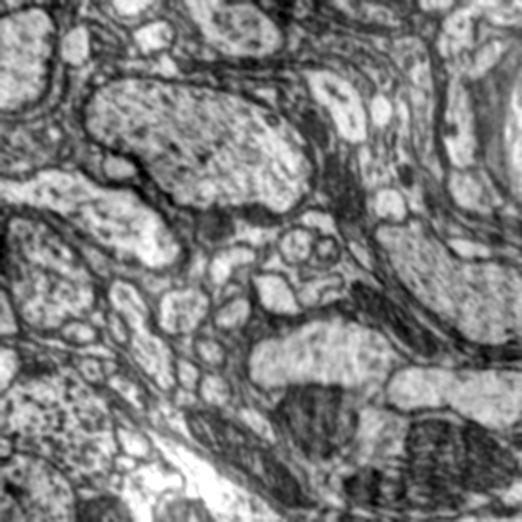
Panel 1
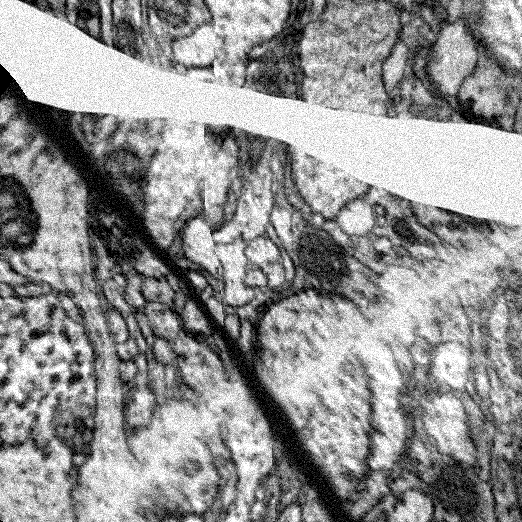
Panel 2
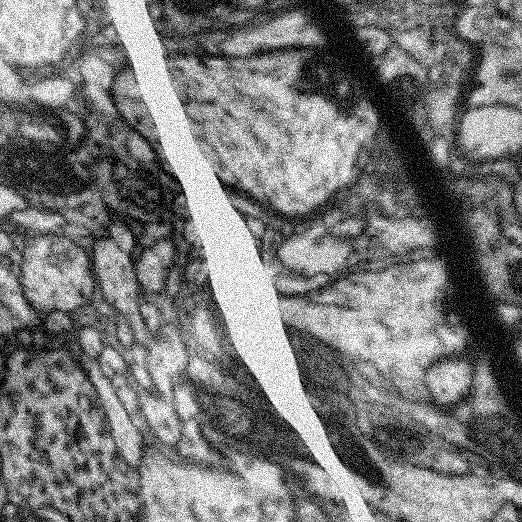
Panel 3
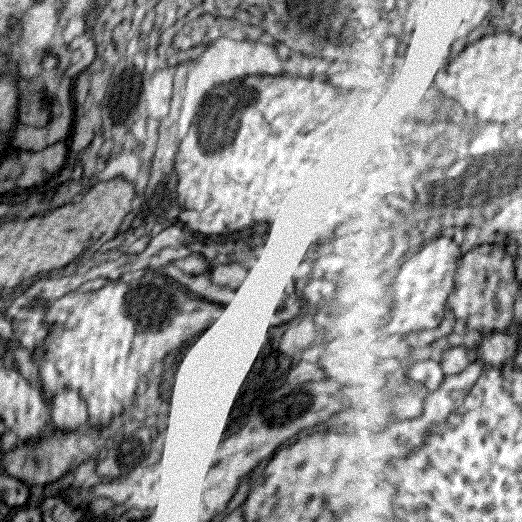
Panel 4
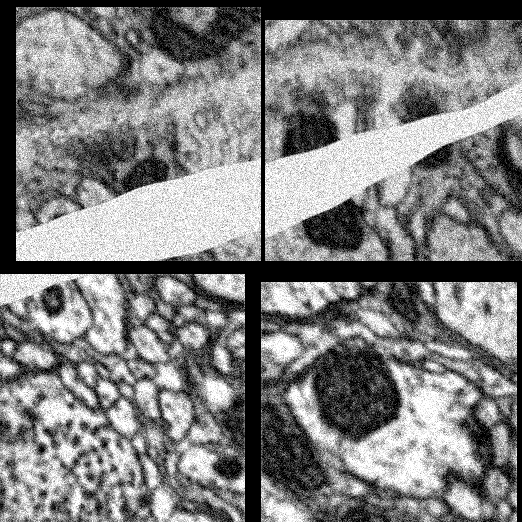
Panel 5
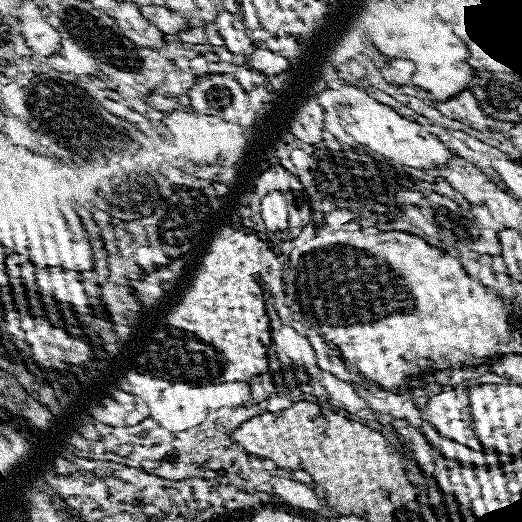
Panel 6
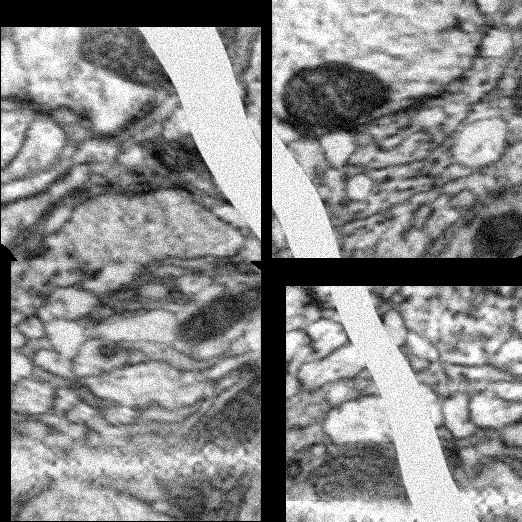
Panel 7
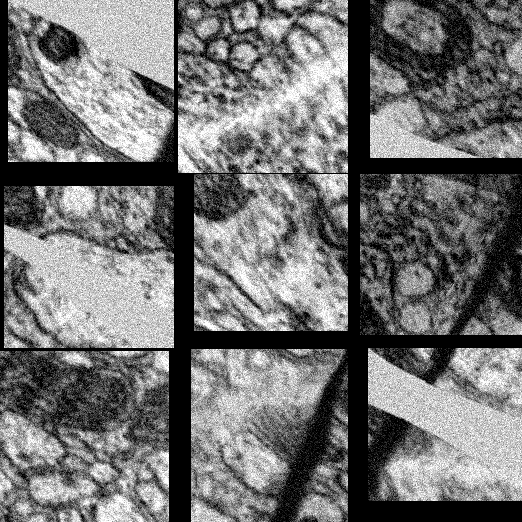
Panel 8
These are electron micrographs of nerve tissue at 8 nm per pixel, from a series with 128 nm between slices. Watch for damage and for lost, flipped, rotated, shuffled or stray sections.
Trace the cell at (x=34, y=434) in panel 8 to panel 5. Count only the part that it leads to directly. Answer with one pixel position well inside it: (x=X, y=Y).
(x=102, y=289)

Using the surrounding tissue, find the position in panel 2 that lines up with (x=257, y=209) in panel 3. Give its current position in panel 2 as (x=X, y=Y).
(x=244, y=335)

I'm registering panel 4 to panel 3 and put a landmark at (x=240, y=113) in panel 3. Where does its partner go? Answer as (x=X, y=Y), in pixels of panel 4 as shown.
(x=300, y=133)

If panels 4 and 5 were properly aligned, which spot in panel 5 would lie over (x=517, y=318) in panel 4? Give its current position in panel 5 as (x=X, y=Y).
(x=28, y=339)

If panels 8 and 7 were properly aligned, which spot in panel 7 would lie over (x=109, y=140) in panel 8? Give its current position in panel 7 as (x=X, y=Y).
(x=52, y=494)

